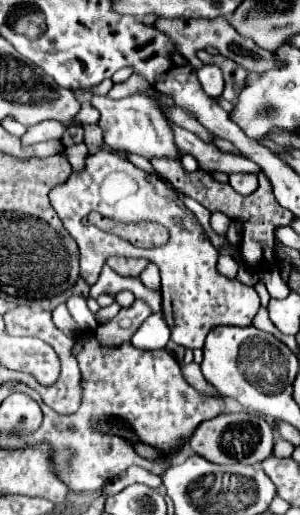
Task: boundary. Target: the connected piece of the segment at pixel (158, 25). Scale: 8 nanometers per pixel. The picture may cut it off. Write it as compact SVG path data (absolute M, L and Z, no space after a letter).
M157 18L154 23L154 28L170 38L176 49L187 59L194 70L204 65L203 62L197 58L196 52L197 50L203 50L205 46L217 48L217 52L219 52L221 56L231 58L233 62L237 62L239 66L243 66L247 72L263 74L263 72L267 72L267 70L277 68L275 52L265 50L265 48L257 46L253 40L249 40L247 36L239 34L231 24L227 24L225 18L213 18L213 20L201 20L201 18L189 18L189 20L181 18Z

